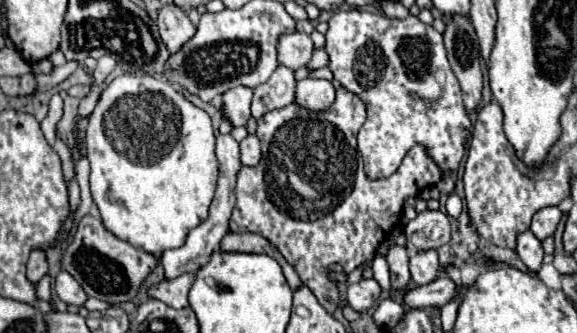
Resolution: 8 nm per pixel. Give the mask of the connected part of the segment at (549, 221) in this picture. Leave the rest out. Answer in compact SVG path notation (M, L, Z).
M555 206L543 208L543 210L539 210L539 212L533 216L531 232L535 234L537 240L545 240L547 236L553 236L553 232L555 232L559 220L561 220L559 208L555 208Z

